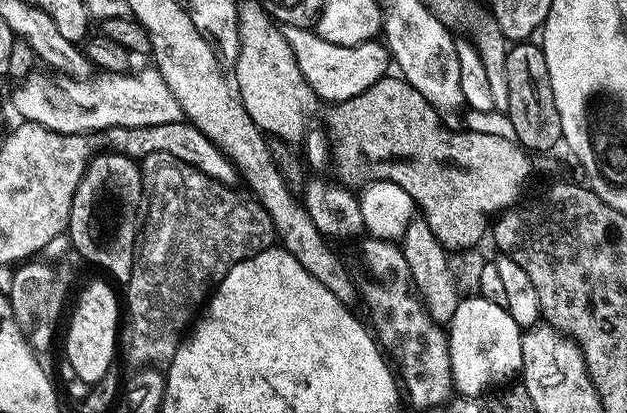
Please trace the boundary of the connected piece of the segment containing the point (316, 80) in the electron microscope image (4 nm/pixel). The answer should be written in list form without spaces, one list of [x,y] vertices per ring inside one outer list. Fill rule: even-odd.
[[[293,25],[283,26],[284,37],[294,51],[299,70],[311,86],[317,98],[324,98],[328,103],[345,101],[354,95],[361,94],[366,87],[387,74],[391,54],[387,46],[379,40],[366,41],[354,47],[336,45],[326,41],[313,28],[300,28]]]

